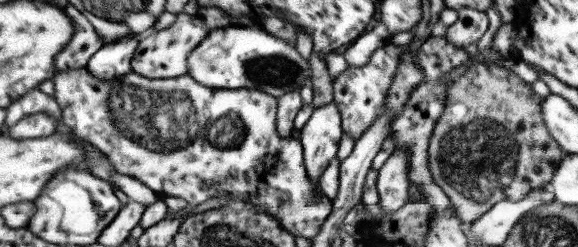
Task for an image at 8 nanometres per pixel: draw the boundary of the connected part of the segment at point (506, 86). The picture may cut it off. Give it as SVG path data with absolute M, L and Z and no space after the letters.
M482 62L470 65L459 79L452 82L447 90L447 103L445 111L434 129L433 138L429 144L429 167L437 183L445 190L445 193L451 198L452 206L456 209L459 218L468 226L472 222L478 221L482 215L486 215L495 204L502 202L502 199L518 200L528 194L534 188L539 188L548 183L553 176L553 172L560 166L560 149L557 141L550 136L549 129L543 120L541 108L541 98L536 95L526 81L523 81L512 71L498 66L493 62Z

